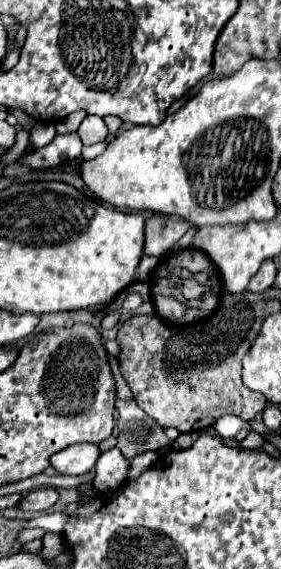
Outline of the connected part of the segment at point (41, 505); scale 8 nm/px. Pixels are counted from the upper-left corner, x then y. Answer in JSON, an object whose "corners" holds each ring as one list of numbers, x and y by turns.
{"corners":[[37,488,37,490,31,490,29,496,19,502,19,506,33,512,45,512,57,500,59,500,59,492,55,488]]}

